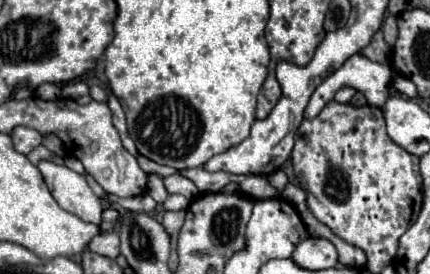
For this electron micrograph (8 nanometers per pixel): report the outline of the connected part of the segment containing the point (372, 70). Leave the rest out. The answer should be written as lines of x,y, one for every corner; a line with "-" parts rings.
355,54
313,92
305,108
305,118
311,120
313,116
319,116
325,104
333,100
335,92
347,86
355,88
357,92
363,92
369,106
381,108
389,98
389,82
391,82
389,64
377,64
361,54

